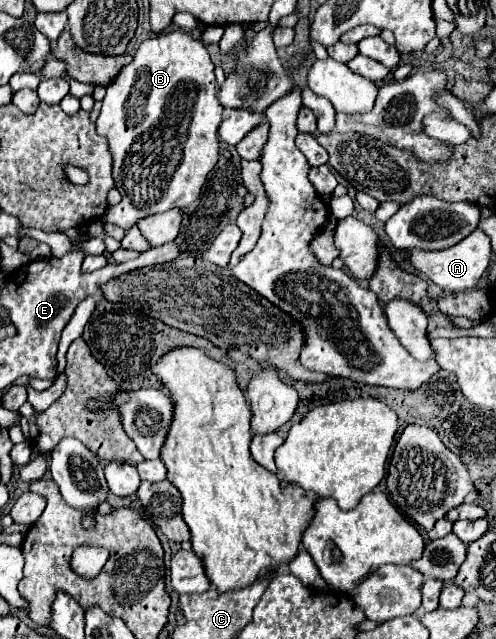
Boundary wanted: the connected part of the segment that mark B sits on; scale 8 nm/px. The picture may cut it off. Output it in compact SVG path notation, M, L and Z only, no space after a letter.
M209 25L202 32L202 40L196 40L184 30L174 30L144 40L136 50L132 62L126 64L108 84L100 116L96 120L96 132L108 142L108 150L114 162L112 176L116 182L116 190L122 194L122 202L108 208L108 212L104 214L106 222L114 222L128 230L140 218L170 208L184 208L200 196L208 172L218 162L218 128L222 124L224 110L220 100L216 98L214 64L204 44L218 43L224 31L225 26Z

